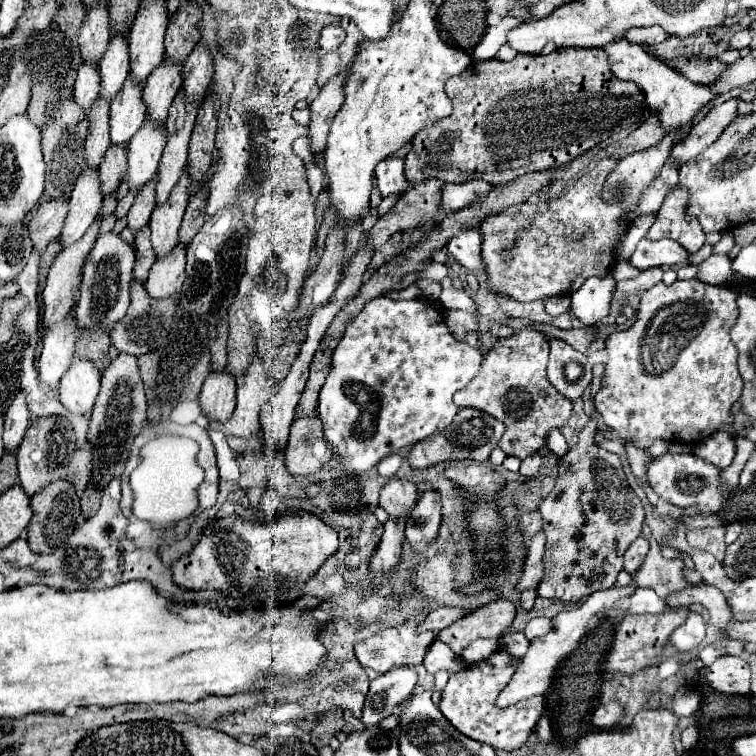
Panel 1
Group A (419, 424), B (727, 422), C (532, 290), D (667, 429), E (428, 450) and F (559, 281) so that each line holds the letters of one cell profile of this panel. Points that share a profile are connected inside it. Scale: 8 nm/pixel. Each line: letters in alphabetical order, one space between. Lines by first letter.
A
B D
C F
E

